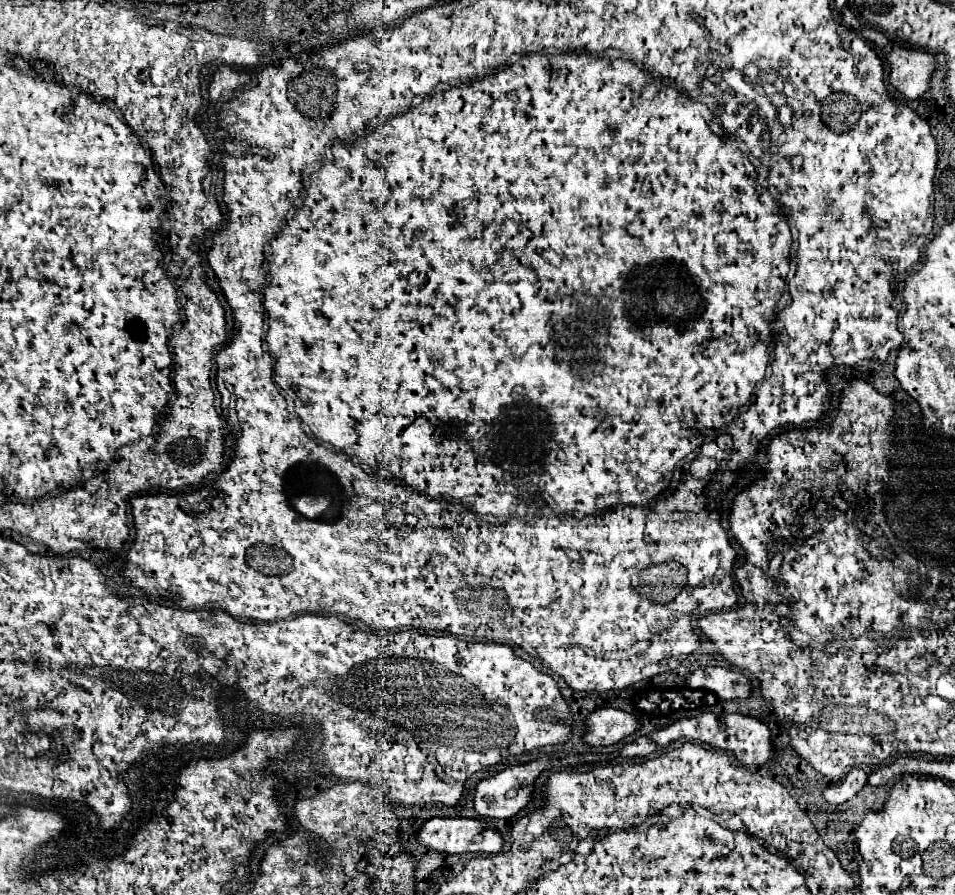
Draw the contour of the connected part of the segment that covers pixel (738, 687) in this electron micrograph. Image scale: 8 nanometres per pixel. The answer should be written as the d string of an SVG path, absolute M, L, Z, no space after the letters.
M727 668L695 670L689 676L687 686L697 688L697 690L715 692L721 700L743 700L743 698L751 696L749 676L745 676L737 670L727 670Z

